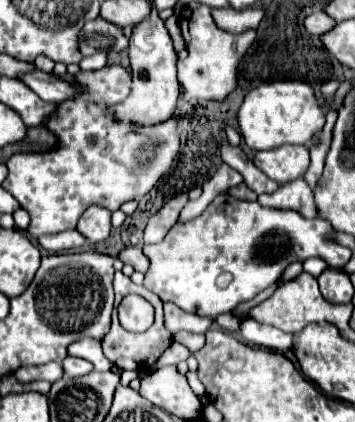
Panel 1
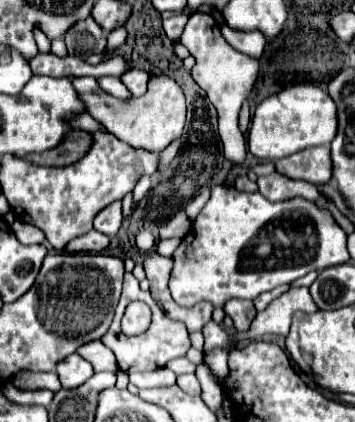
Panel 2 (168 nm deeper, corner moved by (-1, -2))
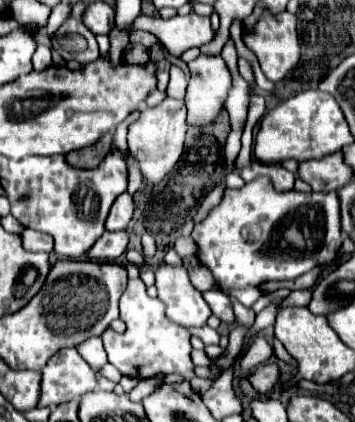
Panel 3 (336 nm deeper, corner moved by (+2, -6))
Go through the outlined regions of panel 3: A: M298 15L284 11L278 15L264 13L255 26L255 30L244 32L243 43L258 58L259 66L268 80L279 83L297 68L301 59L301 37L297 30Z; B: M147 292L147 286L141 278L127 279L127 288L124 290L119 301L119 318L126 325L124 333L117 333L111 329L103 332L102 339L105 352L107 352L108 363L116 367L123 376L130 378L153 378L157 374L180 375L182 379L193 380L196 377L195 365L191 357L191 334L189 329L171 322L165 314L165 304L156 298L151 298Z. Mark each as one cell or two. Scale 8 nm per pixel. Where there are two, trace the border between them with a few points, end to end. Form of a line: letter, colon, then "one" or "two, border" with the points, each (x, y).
A: one
B: one

